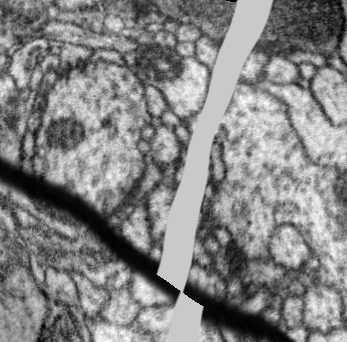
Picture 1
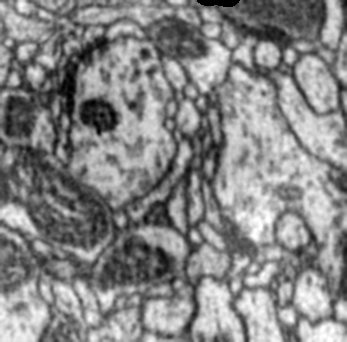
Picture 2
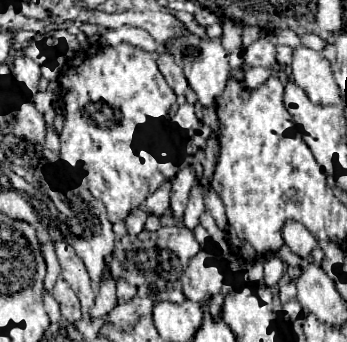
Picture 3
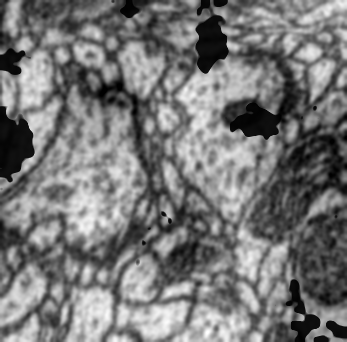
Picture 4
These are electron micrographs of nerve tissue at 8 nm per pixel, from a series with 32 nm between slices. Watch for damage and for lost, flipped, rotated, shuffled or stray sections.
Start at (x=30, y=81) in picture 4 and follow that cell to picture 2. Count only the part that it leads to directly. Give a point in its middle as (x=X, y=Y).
(x=314, y=79)

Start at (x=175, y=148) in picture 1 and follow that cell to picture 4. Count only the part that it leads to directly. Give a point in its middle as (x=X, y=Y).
(x=167, y=120)

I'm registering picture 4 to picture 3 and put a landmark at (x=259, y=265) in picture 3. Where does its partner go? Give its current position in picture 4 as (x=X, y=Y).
(x=87, y=263)

